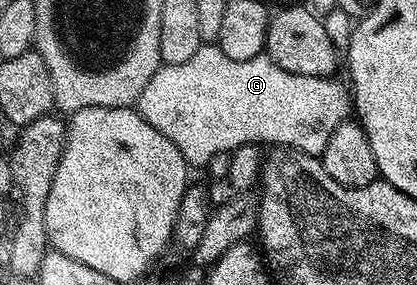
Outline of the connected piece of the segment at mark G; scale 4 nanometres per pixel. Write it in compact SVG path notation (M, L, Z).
M204 44L197 52L193 52L193 57L190 60L185 60L185 64L162 65L153 76L153 80L149 80L149 84L145 84L137 103L137 109L139 115L145 120L149 120L149 124L153 124L153 128L157 128L157 132L161 132L169 140L173 140L177 152L181 152L181 156L191 168L195 168L195 166L206 167L207 162L213 160L213 156L233 152L238 146L264 144L263 142L275 142L271 144L279 148L290 148L300 154L319 156L322 155L325 144L329 144L329 136L333 136L333 132L341 123L348 121L353 110L352 91L344 83L343 87L337 79L338 77L335 76L322 78L321 76L301 76L293 72L285 72L285 68L281 68L272 58L266 56L260 56L253 60L229 60L229 56L225 56L225 52L221 52L218 45Z

